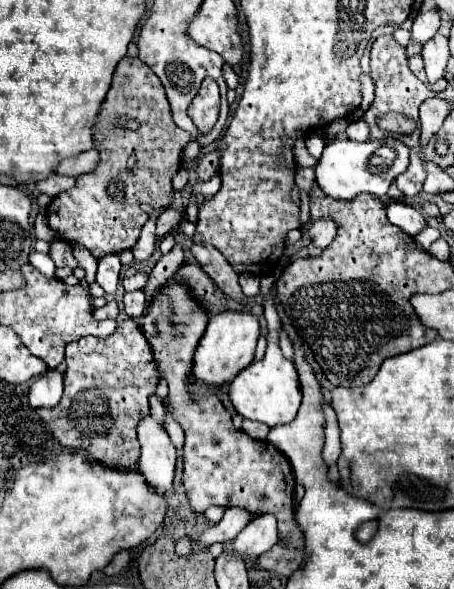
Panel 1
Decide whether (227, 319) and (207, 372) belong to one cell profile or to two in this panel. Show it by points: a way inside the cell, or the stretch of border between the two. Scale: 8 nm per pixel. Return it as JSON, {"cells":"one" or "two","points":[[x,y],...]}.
{"cells":"one","points":[[219,349],[205,370]]}

